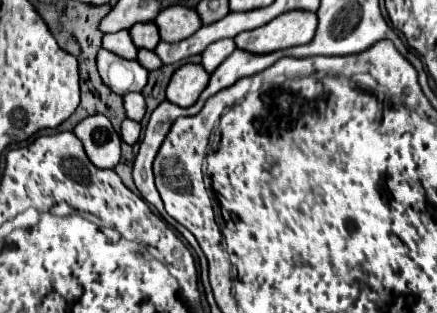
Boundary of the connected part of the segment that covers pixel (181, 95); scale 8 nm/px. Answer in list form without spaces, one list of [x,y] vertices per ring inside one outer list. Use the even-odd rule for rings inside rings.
[[[185,63],[175,71],[167,87],[167,99],[179,107],[191,107],[209,83],[209,73],[199,63]]]

